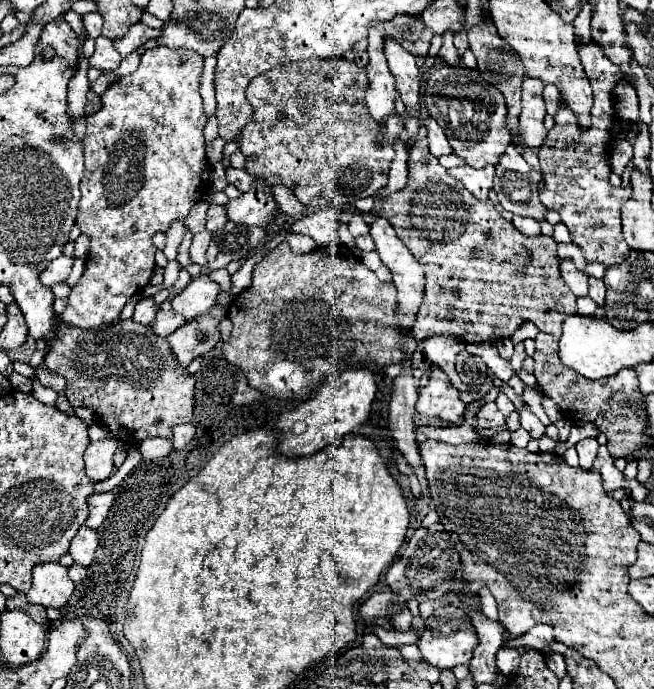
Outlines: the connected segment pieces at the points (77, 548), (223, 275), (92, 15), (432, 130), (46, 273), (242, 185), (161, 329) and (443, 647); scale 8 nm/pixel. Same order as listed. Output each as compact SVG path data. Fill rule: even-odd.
M81 526L81 528L79 528L79 534L71 540L69 554L73 556L73 560L75 560L77 564L89 566L89 564L93 562L97 544L99 544L97 532L91 530L91 528L87 528L87 526Z
M225 268L213 270L213 272L209 272L209 276L213 276L213 280L217 284L221 284L221 294L231 294L231 274Z
M87 12L87 14L83 14L83 26L85 26L85 30L89 32L91 38L99 38L103 20L101 20L101 16L97 12Z
M427 118L427 120L425 120L425 126L427 126L427 130L429 130L427 140L429 140L429 150L431 150L431 154L437 156L437 158L443 156L443 154L453 154L453 148L449 146L447 136L445 136L445 132L441 130L441 126L439 126L433 118Z
M59 256L59 258L55 258L55 260L41 272L41 284L53 286L53 284L57 284L57 282L65 282L67 276L71 274L71 266L73 266L73 258L71 258L71 256Z
M227 168L227 180L229 184L233 184L239 192L249 192L253 186L255 176L249 176L245 170L237 170L237 168Z
M159 310L159 314L157 314L155 322L151 324L151 328L153 328L153 332L157 332L157 336L169 336L177 328L181 328L183 324L185 324L185 318L181 314L177 314L173 310L171 312L161 312Z
M445 604L445 606L435 608L435 612L425 620L425 630L417 646L429 664L443 670L443 668L455 668L459 664L469 664L475 646L479 644L477 640L479 640L477 632L471 620L465 616L465 612L459 610L457 606Z

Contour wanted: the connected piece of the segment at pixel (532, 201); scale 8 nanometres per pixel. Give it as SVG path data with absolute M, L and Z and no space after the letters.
M513 146L505 150L495 168L495 192L503 210L517 216L545 220L545 206L541 204L537 190L541 172L529 166Z

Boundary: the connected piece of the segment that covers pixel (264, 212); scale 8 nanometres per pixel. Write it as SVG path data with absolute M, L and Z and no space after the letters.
M257 180L257 188L253 188L253 192L231 200L225 210L227 218L235 224L267 226L275 214L275 200L271 198L271 188L263 180Z

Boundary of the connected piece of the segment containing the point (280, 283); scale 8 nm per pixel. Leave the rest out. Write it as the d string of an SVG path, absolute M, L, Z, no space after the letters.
M281 242L275 250L271 250L263 262L259 262L253 268L253 282L247 290L243 290L235 300L229 304L229 320L233 322L231 330L231 340L225 344L225 356L229 356L229 364L233 364L237 370L241 370L247 380L247 384L253 384L253 392L263 398L307 398L309 394L317 392L313 388L319 388L325 384L325 380L331 380L339 376L345 370L351 368L363 368L363 366L375 366L375 368L385 368L389 364L399 364L401 362L401 350L397 348L397 330L393 328L393 308L397 308L397 290L393 288L391 282L379 282L377 276L359 260L351 254L349 248L345 246L325 246L325 248L315 248L309 254L293 254L287 242Z

